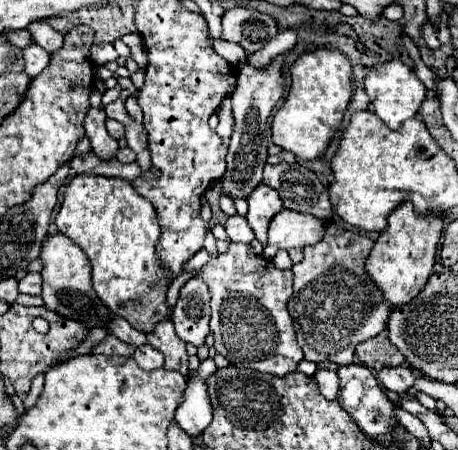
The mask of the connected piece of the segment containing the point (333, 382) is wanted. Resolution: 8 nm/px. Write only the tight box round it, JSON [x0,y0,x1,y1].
[315,370,339,400]

